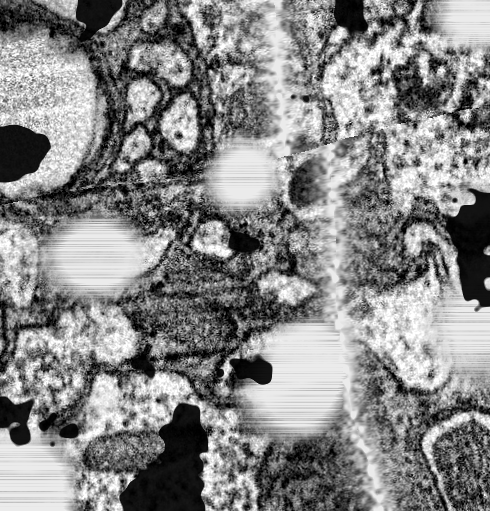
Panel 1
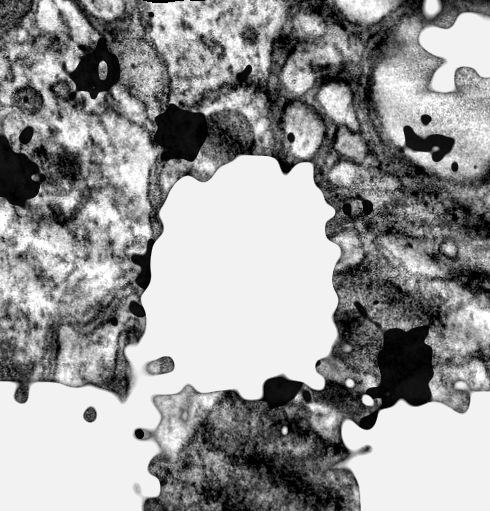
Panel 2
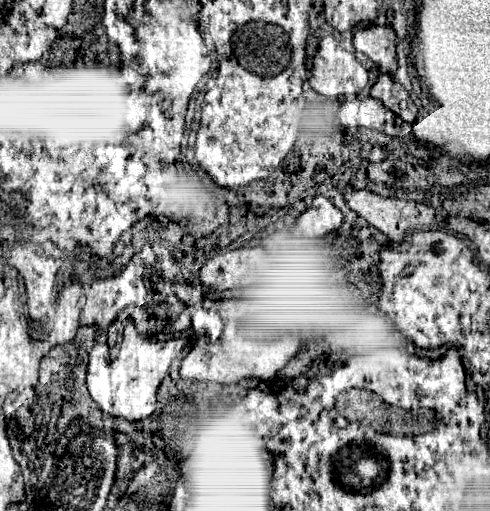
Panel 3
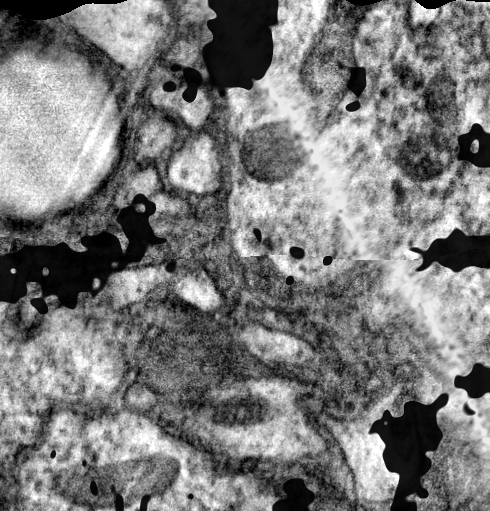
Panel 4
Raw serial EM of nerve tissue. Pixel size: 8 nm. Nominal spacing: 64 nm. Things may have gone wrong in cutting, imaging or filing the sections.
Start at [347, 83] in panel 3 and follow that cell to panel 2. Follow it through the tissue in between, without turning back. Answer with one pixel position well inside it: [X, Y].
[304, 130]

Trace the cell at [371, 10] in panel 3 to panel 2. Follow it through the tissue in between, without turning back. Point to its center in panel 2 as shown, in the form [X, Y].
[309, 62]

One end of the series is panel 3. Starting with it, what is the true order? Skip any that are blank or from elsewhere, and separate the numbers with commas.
3, 4, 1, 2

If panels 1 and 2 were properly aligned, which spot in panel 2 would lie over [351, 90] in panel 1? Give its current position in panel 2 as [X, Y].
[126, 163]

